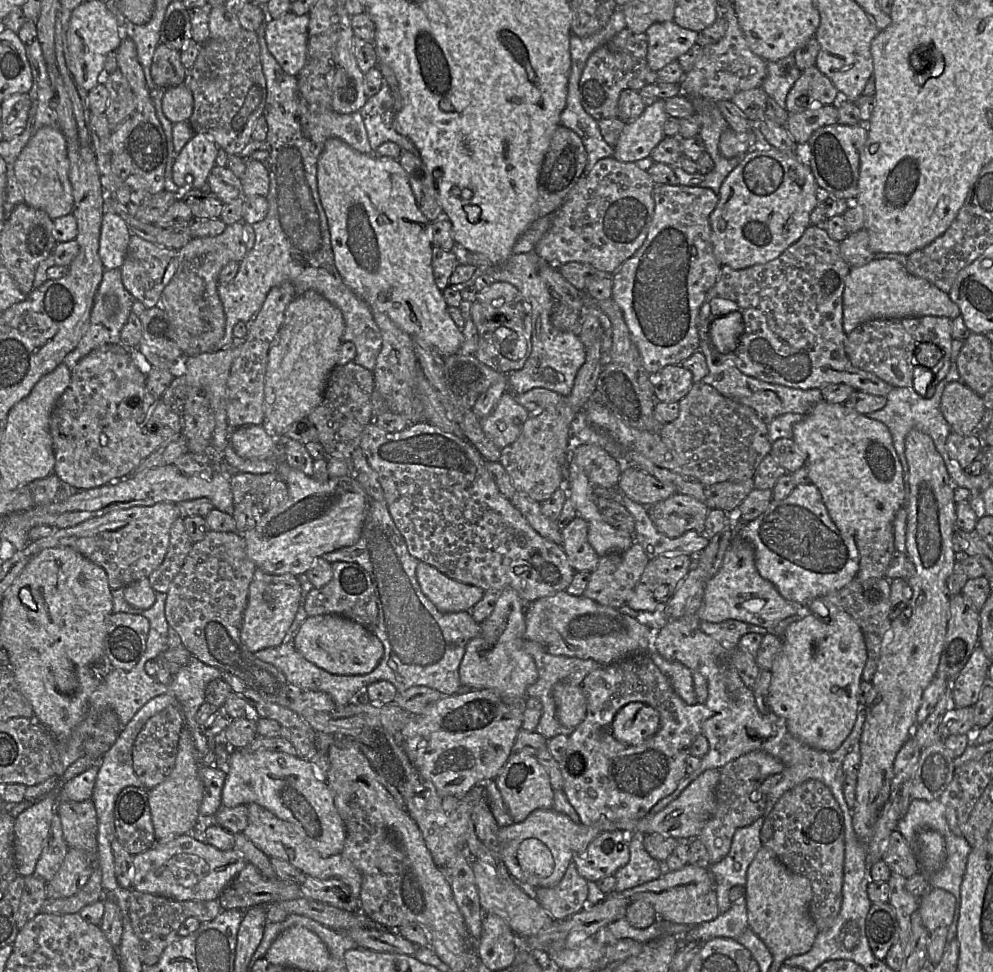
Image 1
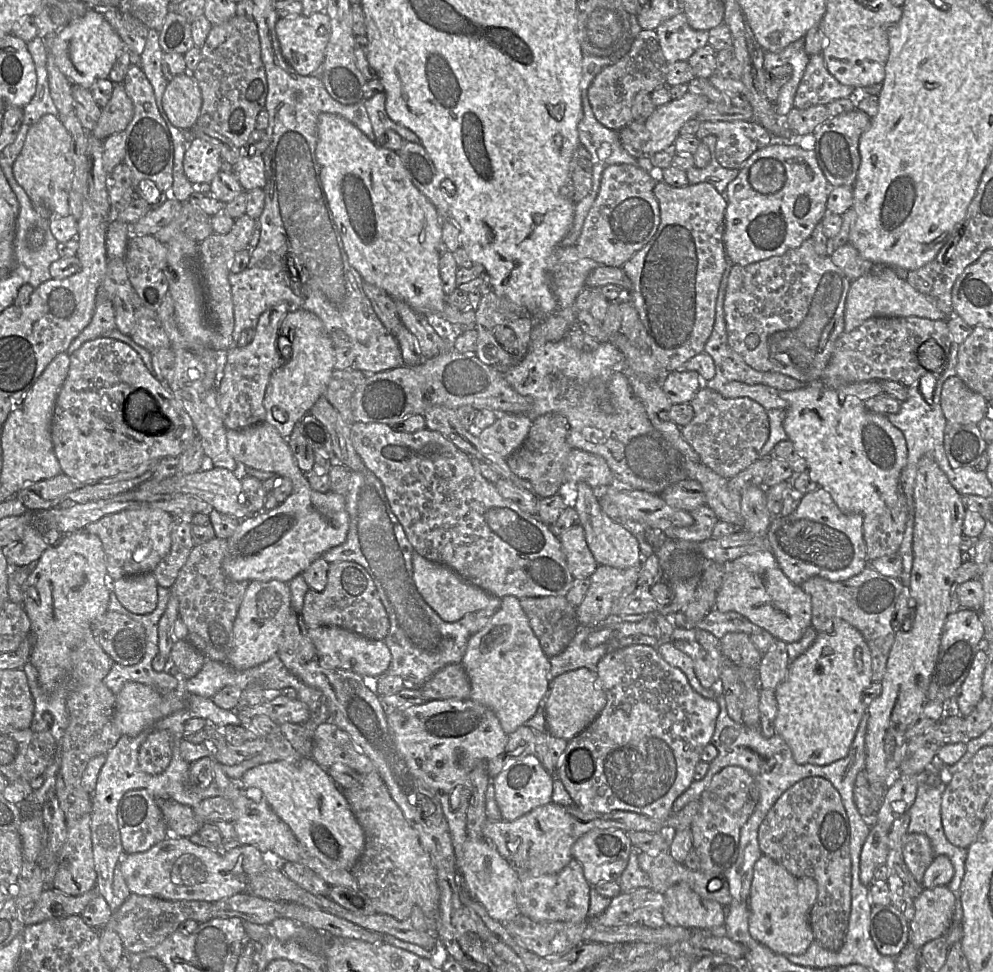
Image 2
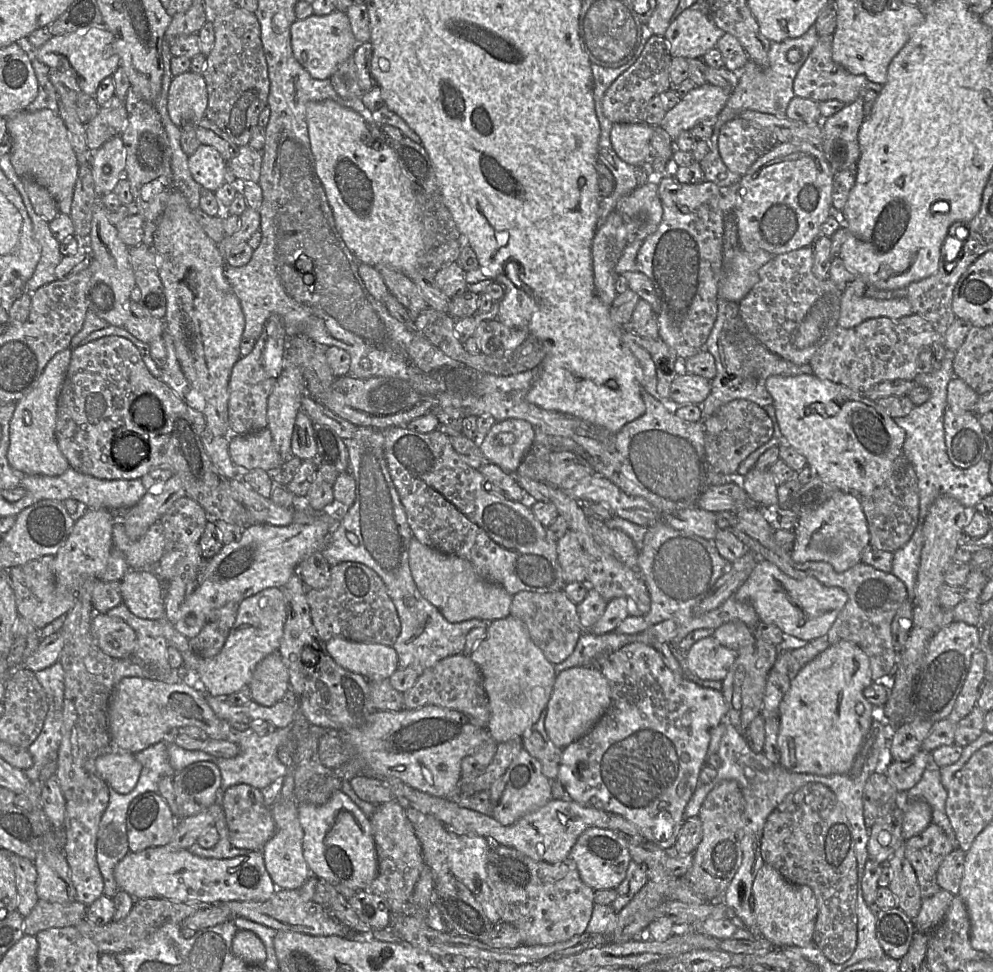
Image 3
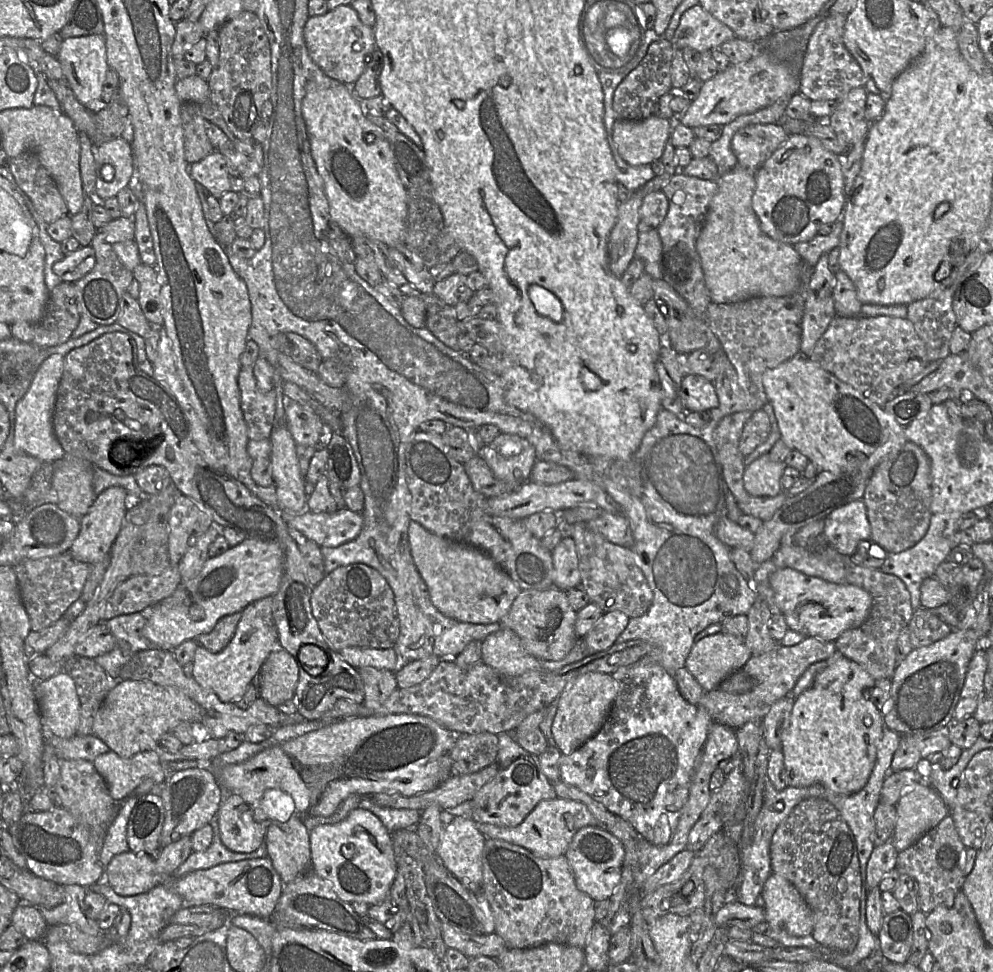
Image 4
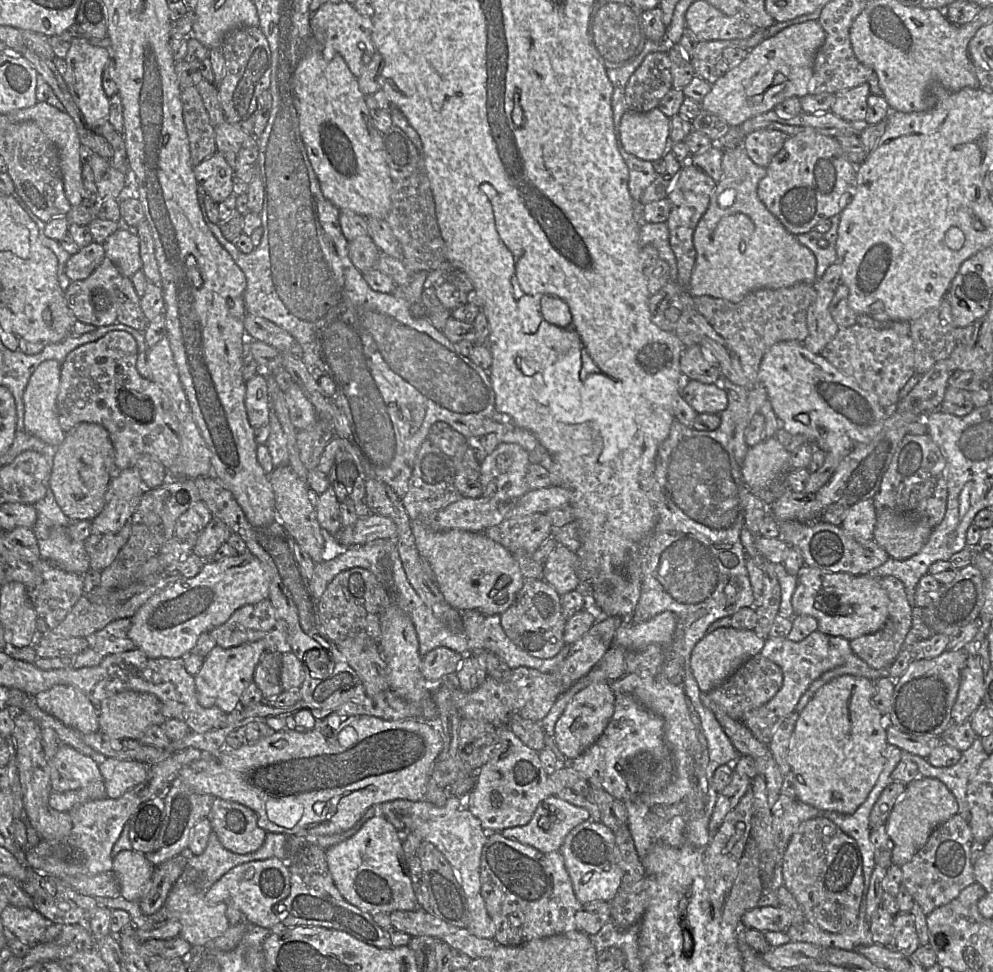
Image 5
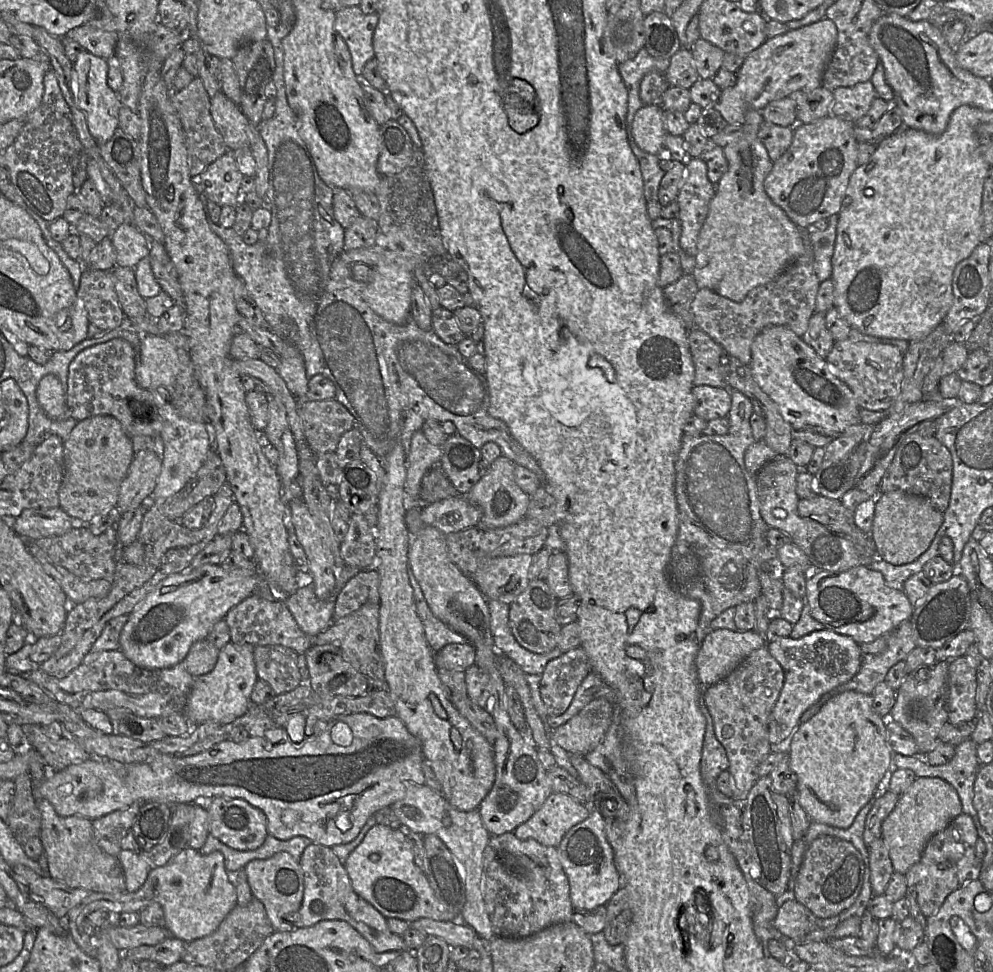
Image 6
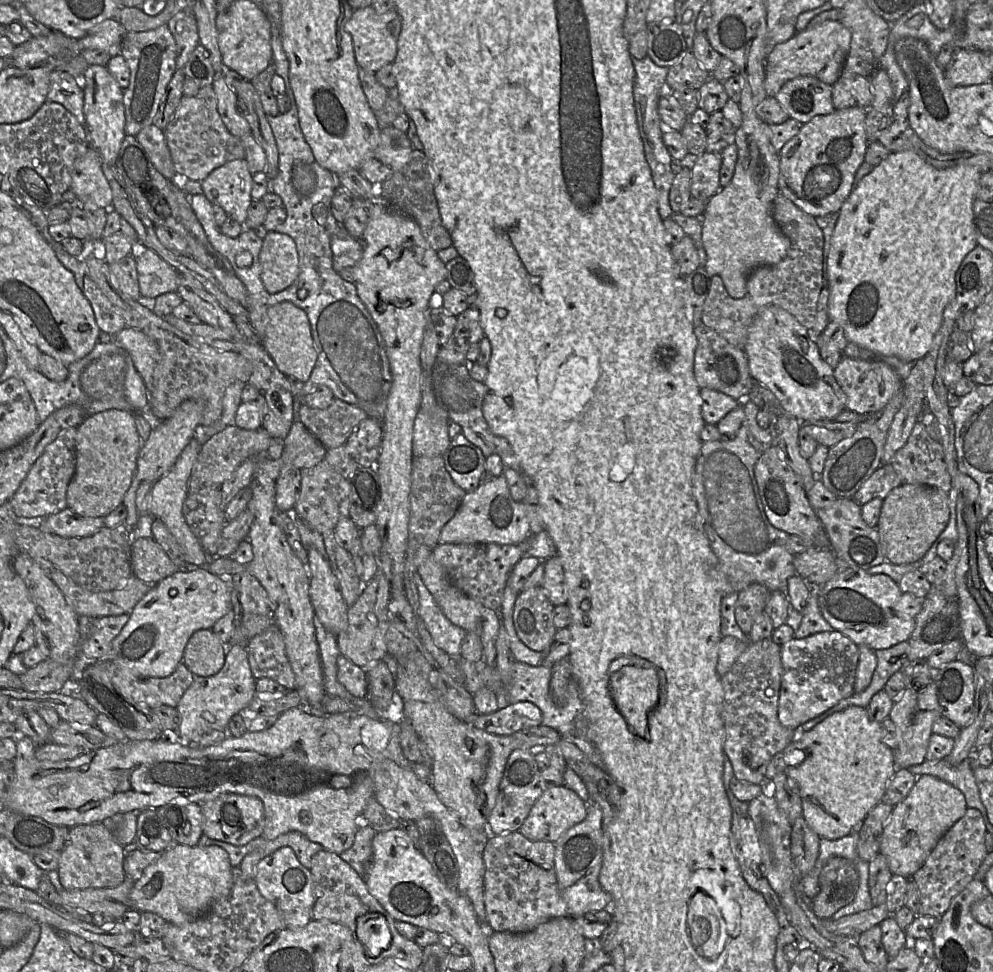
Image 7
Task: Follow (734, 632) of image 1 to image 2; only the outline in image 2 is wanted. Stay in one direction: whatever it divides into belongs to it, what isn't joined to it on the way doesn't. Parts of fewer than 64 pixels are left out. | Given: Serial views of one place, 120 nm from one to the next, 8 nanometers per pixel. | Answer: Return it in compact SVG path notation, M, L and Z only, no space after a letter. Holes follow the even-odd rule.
M712 609L696 628L706 630L718 639L730 632L743 632L751 635L761 630L760 626L735 611L720 612L716 609Z

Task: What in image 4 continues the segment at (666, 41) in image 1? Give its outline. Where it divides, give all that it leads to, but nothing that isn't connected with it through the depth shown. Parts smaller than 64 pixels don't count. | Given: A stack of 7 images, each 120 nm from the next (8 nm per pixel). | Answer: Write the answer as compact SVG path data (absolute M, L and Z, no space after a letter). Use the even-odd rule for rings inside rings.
M700 4L686 10L671 40L675 48L692 48L699 53L718 49L724 42L737 38L734 32Z

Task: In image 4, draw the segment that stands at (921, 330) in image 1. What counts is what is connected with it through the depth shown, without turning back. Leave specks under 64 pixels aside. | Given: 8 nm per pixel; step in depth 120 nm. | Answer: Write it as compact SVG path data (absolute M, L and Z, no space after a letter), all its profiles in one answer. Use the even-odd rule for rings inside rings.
M835 316L818 339L809 358L881 407L895 396L898 387L913 378L928 364L925 344L917 335L911 321L893 316Z

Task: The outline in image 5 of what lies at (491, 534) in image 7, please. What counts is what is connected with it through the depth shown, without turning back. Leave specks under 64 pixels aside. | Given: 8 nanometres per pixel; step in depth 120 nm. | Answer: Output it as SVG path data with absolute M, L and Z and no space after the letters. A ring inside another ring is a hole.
M499 443L480 463L483 495L497 500L512 500L530 490L526 473L529 453L516 443Z

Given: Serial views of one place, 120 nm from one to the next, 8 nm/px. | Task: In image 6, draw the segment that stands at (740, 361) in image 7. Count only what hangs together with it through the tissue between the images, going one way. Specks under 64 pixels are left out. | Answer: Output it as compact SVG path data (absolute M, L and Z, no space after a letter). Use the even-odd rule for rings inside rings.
M700 329L689 330L688 344L694 364L695 386L732 389L727 381L729 366L723 347Z

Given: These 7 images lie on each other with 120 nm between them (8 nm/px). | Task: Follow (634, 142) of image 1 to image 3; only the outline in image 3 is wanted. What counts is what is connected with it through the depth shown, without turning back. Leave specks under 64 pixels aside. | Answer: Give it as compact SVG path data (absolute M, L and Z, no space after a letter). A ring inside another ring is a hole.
M710 83L697 86L666 112L659 126L675 142L682 131L690 130L702 122L714 122L729 97L730 93Z

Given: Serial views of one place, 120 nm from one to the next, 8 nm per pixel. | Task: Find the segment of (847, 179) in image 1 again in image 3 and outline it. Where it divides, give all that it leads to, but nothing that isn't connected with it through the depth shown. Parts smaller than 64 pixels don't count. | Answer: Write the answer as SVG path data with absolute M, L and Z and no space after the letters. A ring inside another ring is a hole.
M859 96L836 114L821 121L821 151L835 174L857 166L860 157L858 133L865 120L863 105L863 96Z

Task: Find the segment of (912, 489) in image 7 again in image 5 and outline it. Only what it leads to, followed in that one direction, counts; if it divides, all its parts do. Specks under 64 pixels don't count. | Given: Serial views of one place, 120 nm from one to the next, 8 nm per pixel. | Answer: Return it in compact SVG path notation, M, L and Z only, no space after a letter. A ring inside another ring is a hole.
M884 508L876 511L873 539L890 558L905 560L922 549L932 531L926 521Z

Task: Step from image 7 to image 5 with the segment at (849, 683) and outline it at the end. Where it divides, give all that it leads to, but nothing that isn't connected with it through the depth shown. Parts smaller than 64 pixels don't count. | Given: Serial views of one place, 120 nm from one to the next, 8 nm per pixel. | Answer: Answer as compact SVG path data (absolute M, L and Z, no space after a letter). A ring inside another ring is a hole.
M816 630L799 642L791 641L788 638L769 637L765 640L760 654L781 668L782 685L766 704L746 712L741 718L741 722L760 742L768 746L776 723L795 712L797 703L811 683L825 672L844 665L853 652L849 640Z

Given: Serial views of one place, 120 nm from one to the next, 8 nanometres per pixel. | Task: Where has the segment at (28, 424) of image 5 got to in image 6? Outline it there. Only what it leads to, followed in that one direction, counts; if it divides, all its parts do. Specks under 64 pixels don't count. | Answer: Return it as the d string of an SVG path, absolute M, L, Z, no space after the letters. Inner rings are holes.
M53 374L45 375L36 390L38 403L51 419L66 416L66 393L60 380Z

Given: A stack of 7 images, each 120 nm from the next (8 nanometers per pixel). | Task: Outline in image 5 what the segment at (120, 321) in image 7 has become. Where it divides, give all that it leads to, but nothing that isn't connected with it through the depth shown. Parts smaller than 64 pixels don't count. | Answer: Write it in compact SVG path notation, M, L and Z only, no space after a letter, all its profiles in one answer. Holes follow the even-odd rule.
M107 257L86 279L73 281L65 291L65 299L77 320L98 327L117 322L119 307L119 285L124 276Z

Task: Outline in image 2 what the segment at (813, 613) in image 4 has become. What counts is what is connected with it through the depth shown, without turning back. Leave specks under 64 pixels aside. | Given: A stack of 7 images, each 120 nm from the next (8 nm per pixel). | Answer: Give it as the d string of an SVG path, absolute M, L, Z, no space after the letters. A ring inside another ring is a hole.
M757 551L725 562L725 572L714 609L735 611L786 643L800 640L811 626L810 596L784 574L772 551Z

